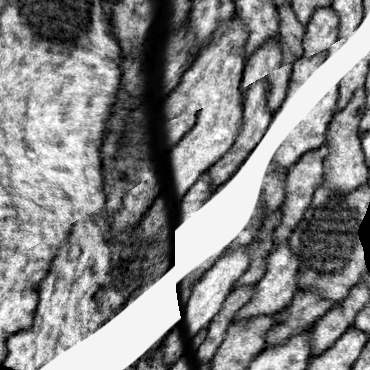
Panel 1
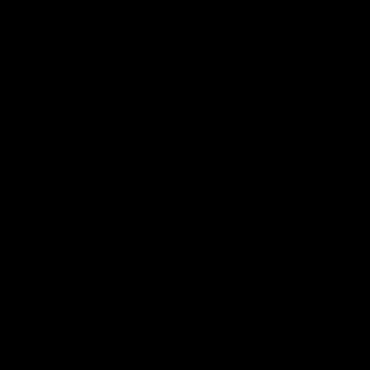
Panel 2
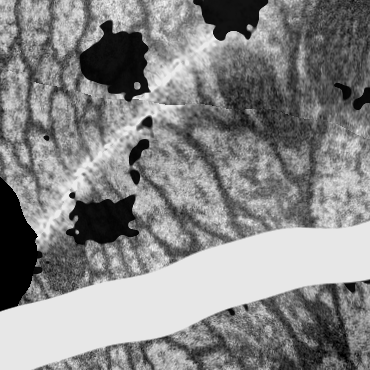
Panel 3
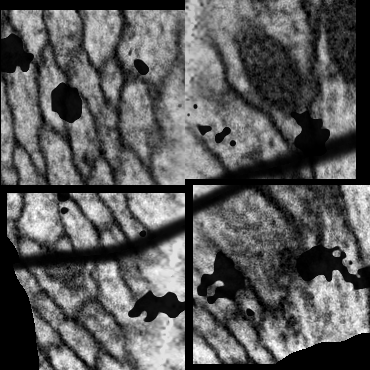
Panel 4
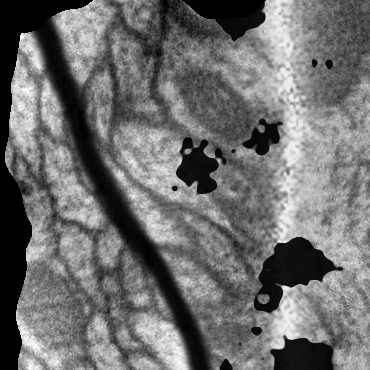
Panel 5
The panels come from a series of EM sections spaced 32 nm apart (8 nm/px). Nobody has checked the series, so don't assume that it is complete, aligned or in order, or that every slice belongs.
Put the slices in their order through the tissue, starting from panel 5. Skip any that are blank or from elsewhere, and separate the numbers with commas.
5, 1, 4, 3

